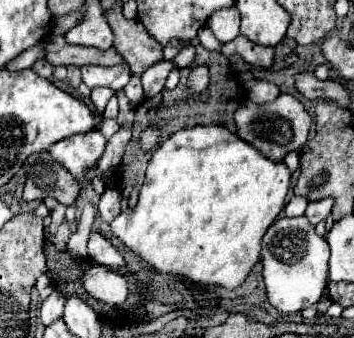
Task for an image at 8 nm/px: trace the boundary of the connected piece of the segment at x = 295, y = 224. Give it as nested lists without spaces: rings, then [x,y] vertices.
[[[304,215],[282,217],[272,223],[262,239],[262,277],[268,301],[280,313],[298,313],[310,305],[316,305],[324,297],[328,285],[328,257],[330,247],[326,237],[320,237]]]

